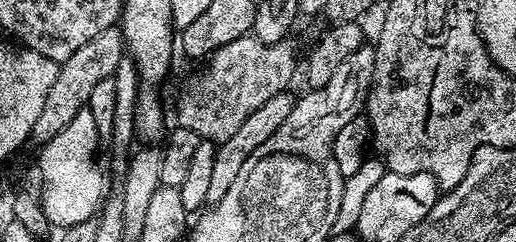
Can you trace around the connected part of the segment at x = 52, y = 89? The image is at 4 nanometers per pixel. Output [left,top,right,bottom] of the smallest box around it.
[31,27,124,142]

